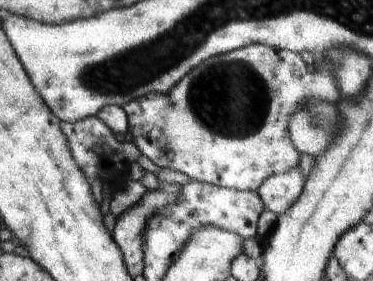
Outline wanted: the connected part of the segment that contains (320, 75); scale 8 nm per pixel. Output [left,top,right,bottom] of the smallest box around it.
[122,43,341,192]

